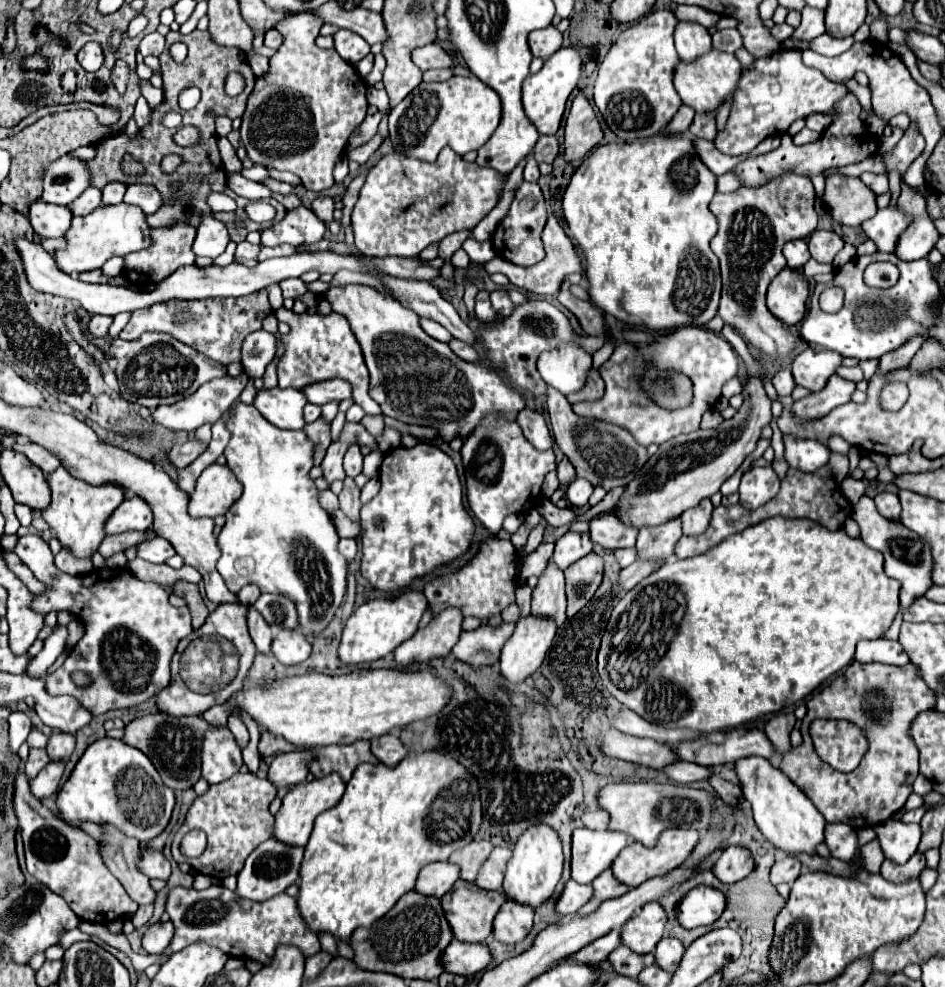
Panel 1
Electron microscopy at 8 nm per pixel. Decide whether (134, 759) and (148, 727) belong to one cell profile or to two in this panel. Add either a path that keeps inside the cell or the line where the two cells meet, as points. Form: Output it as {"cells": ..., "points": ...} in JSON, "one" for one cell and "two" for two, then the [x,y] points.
{"cells":"two","points":[[123,739],[128,745],[136,747],[136,749],[140,749],[142,753],[145,753],[156,768],[156,771],[160,774],[164,785],[175,791]]}

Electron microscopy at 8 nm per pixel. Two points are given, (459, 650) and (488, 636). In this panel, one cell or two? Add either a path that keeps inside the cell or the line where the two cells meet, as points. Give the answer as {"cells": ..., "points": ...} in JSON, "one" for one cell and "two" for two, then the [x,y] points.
{"cells":"one","points":[[474,646]]}

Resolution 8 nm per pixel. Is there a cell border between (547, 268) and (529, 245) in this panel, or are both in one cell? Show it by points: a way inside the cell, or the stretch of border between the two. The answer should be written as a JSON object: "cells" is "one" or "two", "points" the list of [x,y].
{"cells":"two","points":[[497,256],[501,257],[505,262],[512,262],[514,266],[524,267],[536,265],[536,263],[545,259],[546,252],[542,233],[549,217]]}

